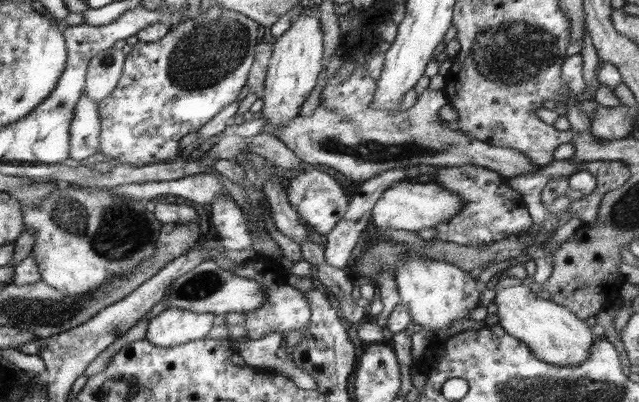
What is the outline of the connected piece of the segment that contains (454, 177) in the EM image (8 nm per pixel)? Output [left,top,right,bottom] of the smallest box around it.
[432,164,533,246]

